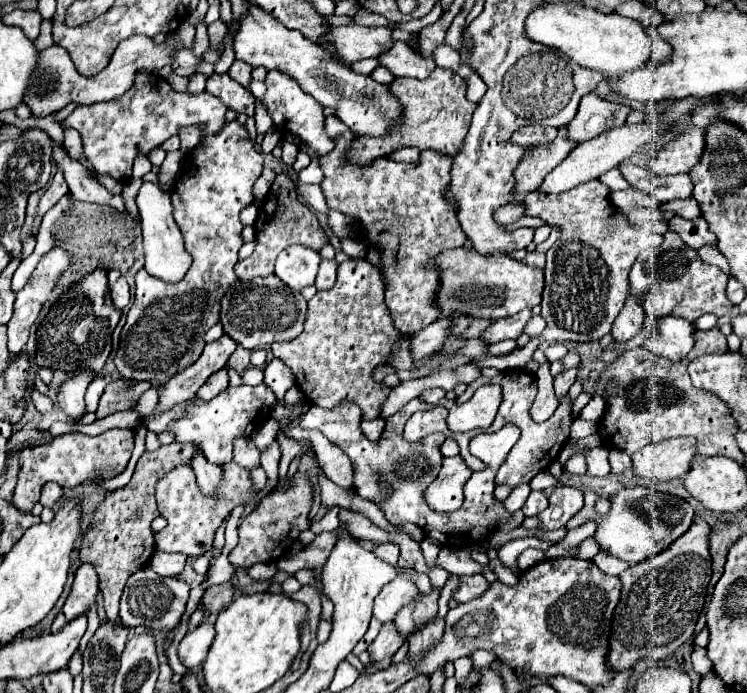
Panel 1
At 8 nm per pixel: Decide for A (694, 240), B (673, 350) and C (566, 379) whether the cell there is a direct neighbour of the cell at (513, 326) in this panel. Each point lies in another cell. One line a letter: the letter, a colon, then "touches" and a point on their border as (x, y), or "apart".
A: apart
B: apart
C: apart

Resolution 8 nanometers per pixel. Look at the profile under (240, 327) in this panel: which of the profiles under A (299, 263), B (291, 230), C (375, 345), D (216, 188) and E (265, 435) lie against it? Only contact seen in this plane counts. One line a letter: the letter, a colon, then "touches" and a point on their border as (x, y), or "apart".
A: touches (285, 284)
B: touches (256, 277)
C: touches (296, 335)
D: touches (223, 297)
E: apart

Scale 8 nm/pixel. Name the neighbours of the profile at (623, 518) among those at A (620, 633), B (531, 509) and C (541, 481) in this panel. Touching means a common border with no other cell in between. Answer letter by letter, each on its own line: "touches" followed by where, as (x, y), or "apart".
A: touches (666, 547)
B: apart
C: apart

